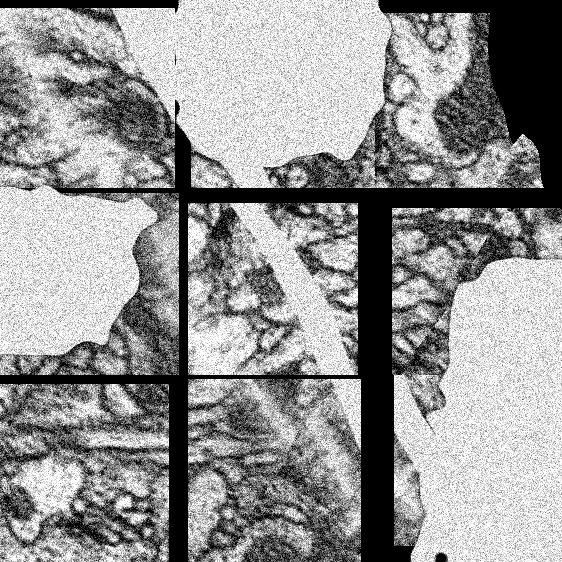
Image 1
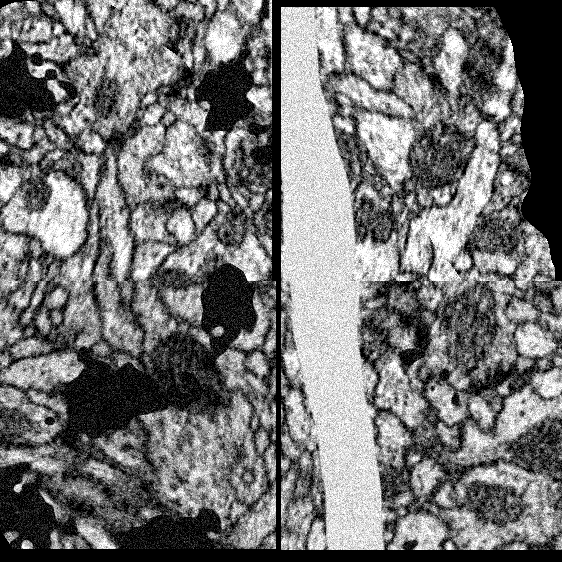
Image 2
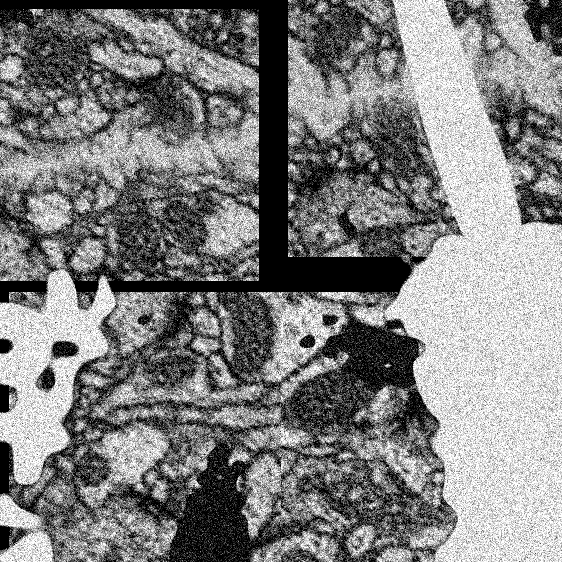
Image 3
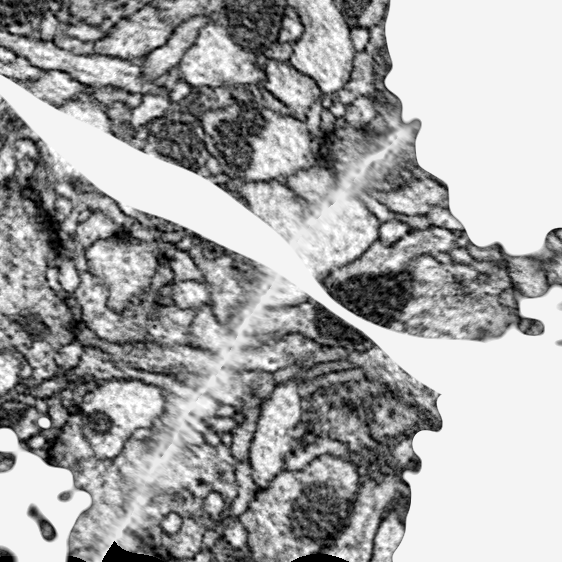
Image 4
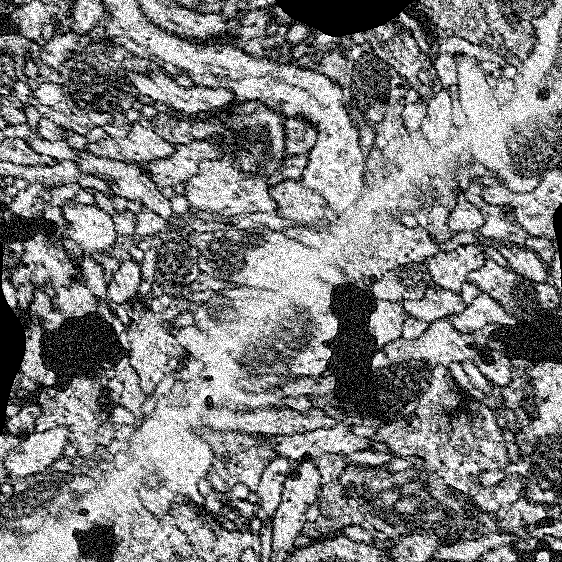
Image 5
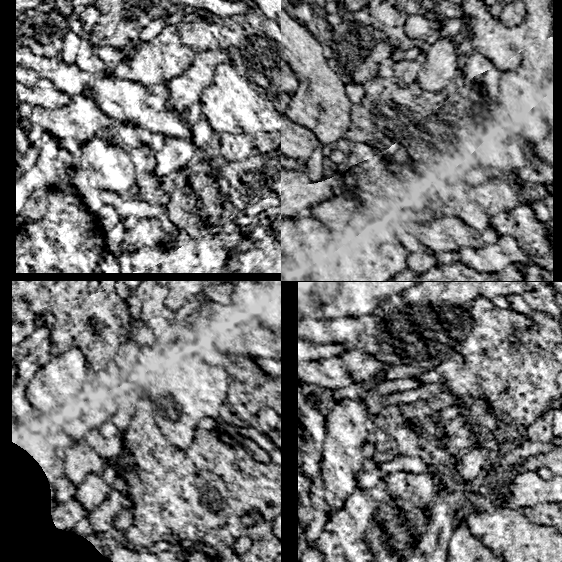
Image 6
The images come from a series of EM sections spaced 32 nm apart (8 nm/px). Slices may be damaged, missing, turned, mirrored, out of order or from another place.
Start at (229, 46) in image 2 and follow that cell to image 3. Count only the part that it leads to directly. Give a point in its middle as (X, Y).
(50, 215)

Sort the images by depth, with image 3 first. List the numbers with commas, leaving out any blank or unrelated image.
3, 5, 1, 6, 4, 2

